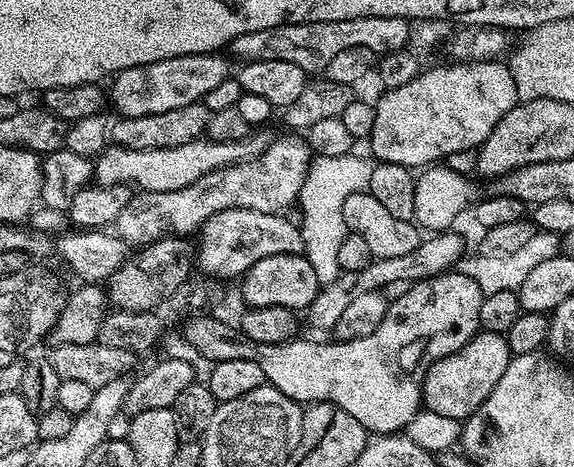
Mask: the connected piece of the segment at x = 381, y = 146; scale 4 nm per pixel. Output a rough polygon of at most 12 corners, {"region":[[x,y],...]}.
{"region":[[498,60],[426,68],[375,105],[372,156],[428,167],[518,104]]}

